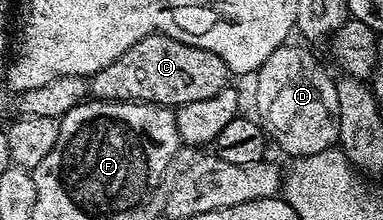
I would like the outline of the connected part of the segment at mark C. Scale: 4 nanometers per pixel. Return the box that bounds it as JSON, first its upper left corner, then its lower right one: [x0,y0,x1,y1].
[88,34,230,106]

